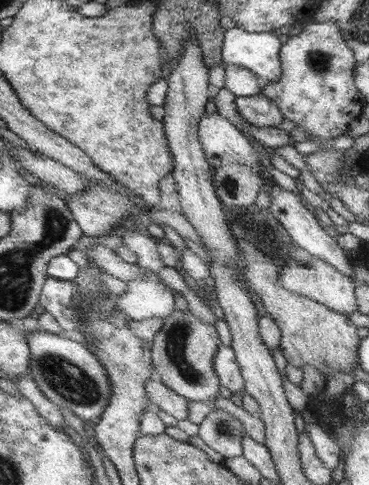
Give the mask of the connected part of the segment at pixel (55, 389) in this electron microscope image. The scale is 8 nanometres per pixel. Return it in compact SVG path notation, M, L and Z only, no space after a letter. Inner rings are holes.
M38 330L28 332L31 347L31 368L28 374L38 389L58 408L68 408L82 420L96 426L112 396L111 379L102 361L83 342Z

